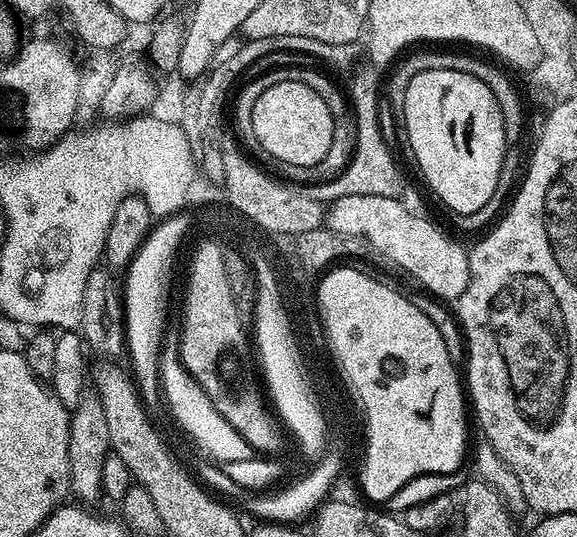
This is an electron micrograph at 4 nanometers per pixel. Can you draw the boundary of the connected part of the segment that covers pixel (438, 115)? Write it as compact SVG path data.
M425 70L417 74L405 90L401 124L408 132L406 143L411 146L420 174L427 179L428 186L445 207L463 216L471 216L494 198L499 188L499 175L503 172L509 132L503 127L497 98L493 98L485 82L473 78L473 74L461 74L461 70Z

